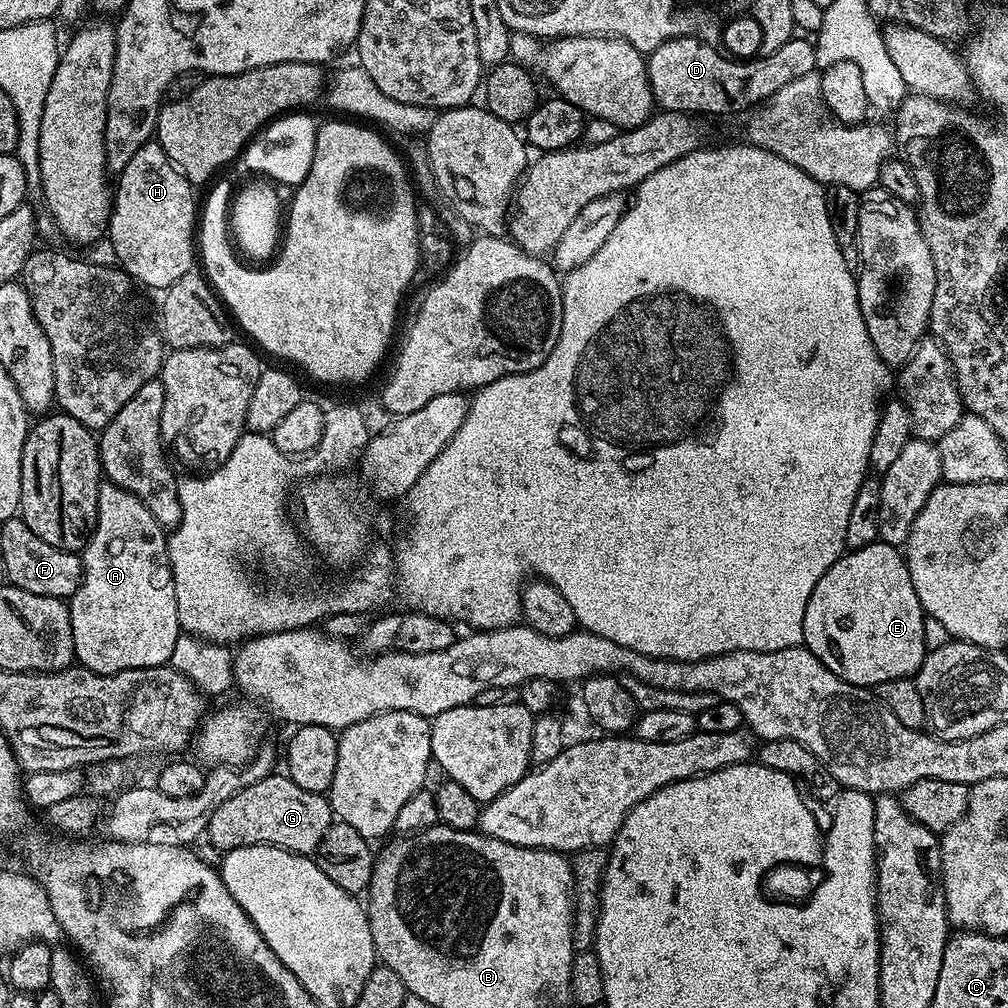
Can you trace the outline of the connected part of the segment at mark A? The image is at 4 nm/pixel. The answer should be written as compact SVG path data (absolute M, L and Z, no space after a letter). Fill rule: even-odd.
M101 483L96 501L98 502L96 525L92 528L88 543L82 549L84 577L80 579L78 590L70 597L70 603L68 604L72 629L74 630L76 660L91 672L97 672L103 676L112 676L115 672L130 670L131 668L158 668L167 665L174 654L174 642L178 642L182 633L178 622L178 606L174 603L174 578L172 577L172 567L168 561L168 536L165 529L160 527L160 523L154 518L154 514L150 514L150 510L146 510L146 506L138 497L122 490L117 484Z

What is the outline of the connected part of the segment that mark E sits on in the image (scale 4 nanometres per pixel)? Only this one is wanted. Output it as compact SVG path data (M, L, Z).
M877 542L870 546L845 551L814 586L810 602L806 602L803 647L809 648L838 678L871 689L887 680L903 676L915 677L926 655L924 621L926 613L918 602L914 582L910 578L907 559L895 544Z

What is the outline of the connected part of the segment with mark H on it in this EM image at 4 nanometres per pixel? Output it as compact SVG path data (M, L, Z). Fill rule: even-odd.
M149 142L142 146L142 150L138 150L138 154L134 154L134 158L130 158L130 162L126 162L126 166L118 174L117 182L114 184L114 195L112 198L112 212L108 215L108 230L106 240L112 243L112 252L117 256L119 267L127 272L132 277L137 285L145 284L148 288L157 288L163 290L170 287L174 282L178 282L178 278L182 278L182 274L186 271L184 264L184 256L193 255L194 252L194 237L198 232L198 196L194 193L194 186L182 175L175 162L168 157L166 150L162 150L162 146L155 142Z

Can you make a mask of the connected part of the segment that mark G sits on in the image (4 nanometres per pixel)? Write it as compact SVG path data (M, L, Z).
M270 774L226 798L222 806L214 810L214 814L208 823L206 833L207 843L216 848L220 853L226 853L242 846L254 846L255 844L273 844L279 848L285 848L296 852L300 856L315 853L323 842L324 835L333 826L334 817L332 805L328 803L327 795L310 790L302 790L302 786L295 784L286 774Z

